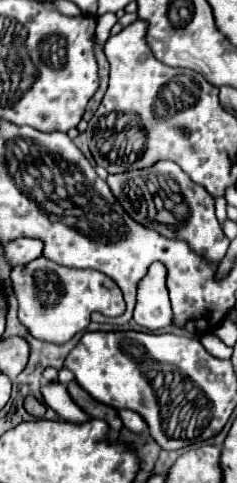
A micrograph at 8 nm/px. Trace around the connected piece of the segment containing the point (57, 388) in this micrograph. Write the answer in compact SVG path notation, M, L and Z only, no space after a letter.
M53 382L53 384L47 384L41 388L41 394L45 398L45 404L51 406L61 420L65 422L87 422L89 420L89 414L85 414L75 402L73 398L69 396L67 388L59 382Z

